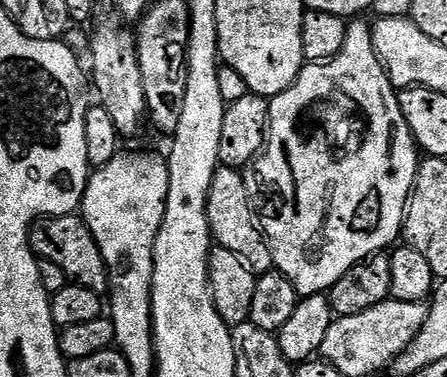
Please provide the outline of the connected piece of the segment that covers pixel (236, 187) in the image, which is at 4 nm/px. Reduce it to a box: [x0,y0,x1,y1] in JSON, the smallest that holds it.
[208,166,274,276]

